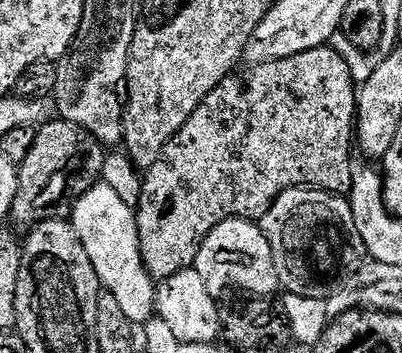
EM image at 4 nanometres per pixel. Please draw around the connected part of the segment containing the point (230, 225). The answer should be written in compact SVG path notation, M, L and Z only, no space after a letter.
M232 217L230 221L219 223L219 227L215 227L211 235L207 235L203 247L199 247L195 268L203 278L209 294L215 298L220 298L221 293L227 292L228 289L238 289L239 292L245 293L241 295L248 295L253 299L269 299L272 298L272 293L278 292L279 289L275 259L271 255L271 243L267 243L267 235L261 230L257 221L244 221L242 217Z

